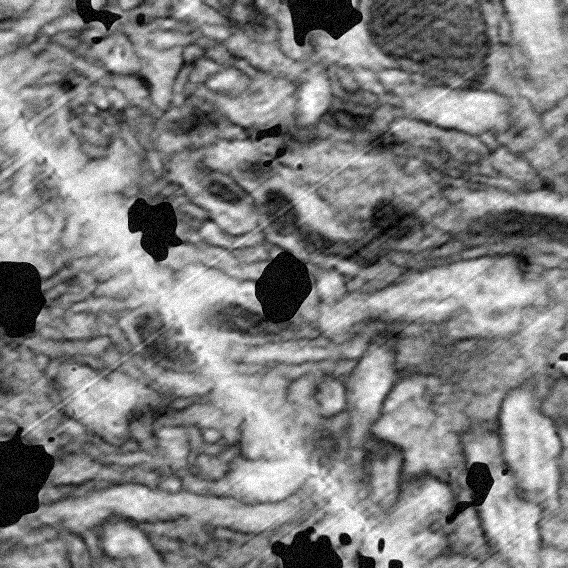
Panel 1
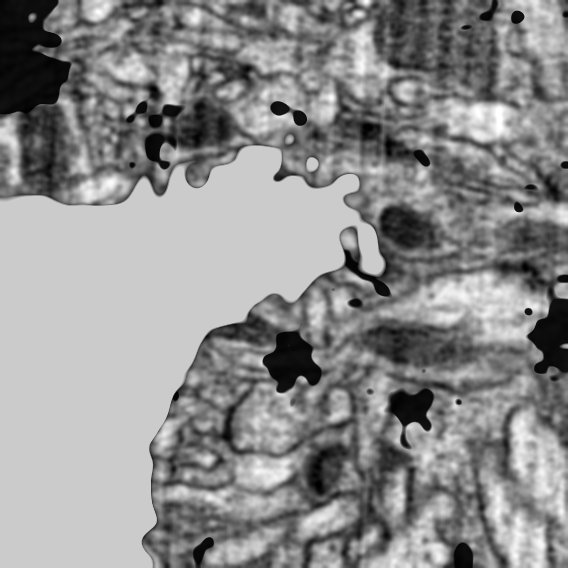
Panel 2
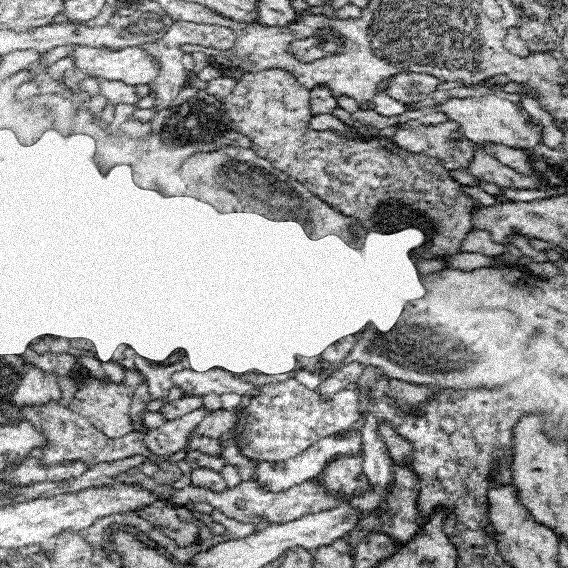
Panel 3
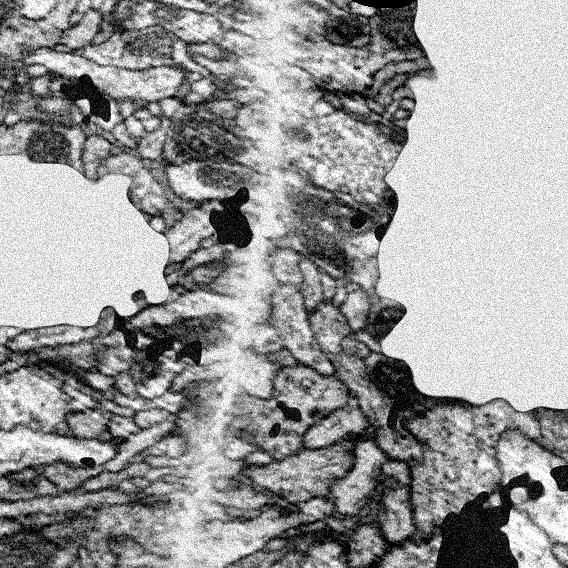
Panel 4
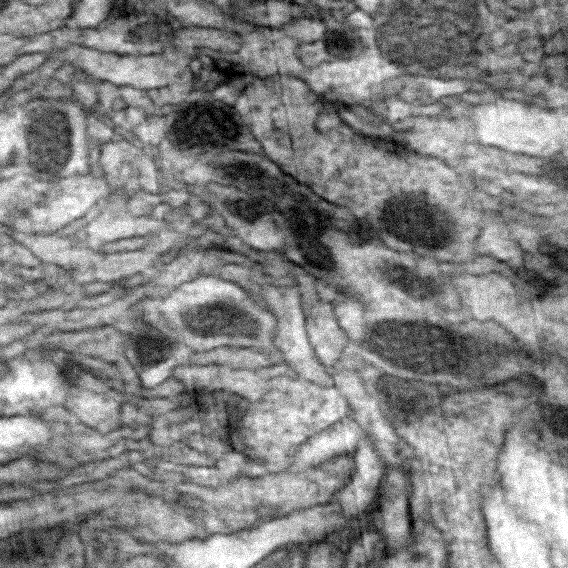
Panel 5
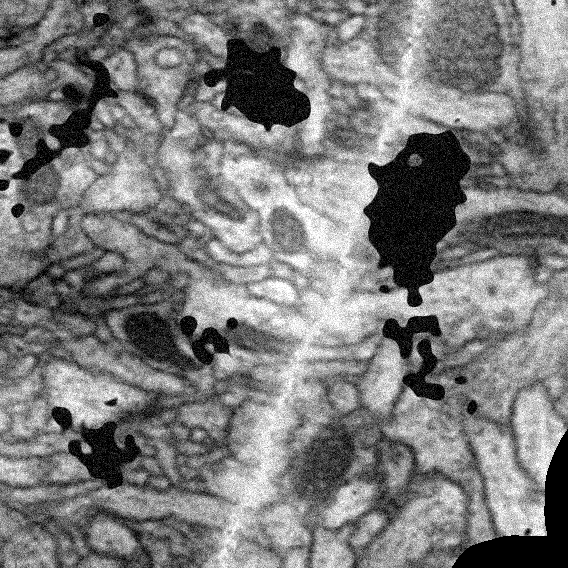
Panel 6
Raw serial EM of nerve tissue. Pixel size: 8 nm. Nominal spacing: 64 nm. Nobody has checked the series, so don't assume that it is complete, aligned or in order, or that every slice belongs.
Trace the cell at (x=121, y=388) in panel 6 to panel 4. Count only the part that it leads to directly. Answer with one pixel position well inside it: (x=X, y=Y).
(x=92, y=424)

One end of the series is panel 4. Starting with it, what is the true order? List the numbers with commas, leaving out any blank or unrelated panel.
4, 5, 3, 2, 1, 6

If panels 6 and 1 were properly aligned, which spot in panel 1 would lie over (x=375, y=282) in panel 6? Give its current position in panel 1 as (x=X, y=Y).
(x=364, y=281)

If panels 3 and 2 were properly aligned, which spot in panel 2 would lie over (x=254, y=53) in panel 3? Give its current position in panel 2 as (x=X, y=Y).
(x=262, y=57)

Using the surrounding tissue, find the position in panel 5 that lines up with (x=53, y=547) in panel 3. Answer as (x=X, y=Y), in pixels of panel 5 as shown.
(x=45, y=543)

